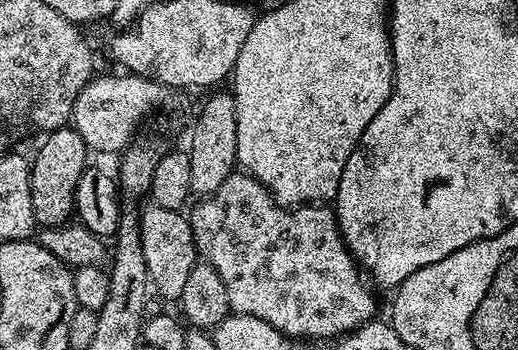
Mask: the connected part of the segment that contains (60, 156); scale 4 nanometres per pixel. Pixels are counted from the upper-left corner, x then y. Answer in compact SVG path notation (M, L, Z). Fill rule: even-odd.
M64 126L55 129L54 132L46 133L43 145L39 148L39 153L31 160L31 193L33 194L33 214L36 225L43 228L57 228L61 224L68 223L72 219L75 211L75 191L77 182L81 179L81 174L89 167L89 149L81 138L81 134L76 132L74 127Z

